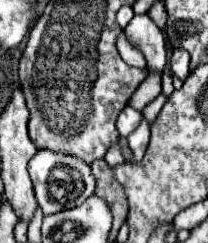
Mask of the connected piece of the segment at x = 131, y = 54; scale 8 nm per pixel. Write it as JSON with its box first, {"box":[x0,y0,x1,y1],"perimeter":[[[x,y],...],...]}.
{"box":[116,33,146,69],"perimeter":[[[124,33],[118,37],[116,47],[118,47],[118,51],[120,51],[120,57],[122,57],[128,65],[138,67],[138,69],[146,69],[146,59],[142,57],[142,53],[140,53],[140,51],[136,51],[136,49],[126,41]]]}

